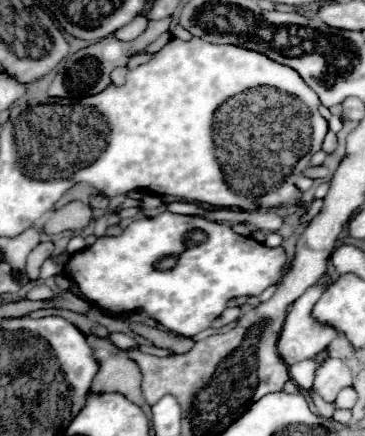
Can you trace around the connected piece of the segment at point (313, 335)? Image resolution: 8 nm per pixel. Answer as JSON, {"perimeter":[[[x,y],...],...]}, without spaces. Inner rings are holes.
{"perimeter":[[[321,277],[317,285],[309,287],[289,309],[287,313],[287,319],[285,319],[285,325],[283,325],[283,331],[281,331],[281,337],[279,337],[279,355],[283,357],[283,361],[287,365],[295,365],[299,361],[305,361],[305,359],[313,359],[317,353],[321,353],[337,335],[337,331],[329,325],[319,325],[313,321],[311,317],[311,307],[315,305],[315,301],[321,297],[321,293],[325,291],[325,287],[329,285],[327,277]],[[293,311],[293,313],[291,313]]]}

